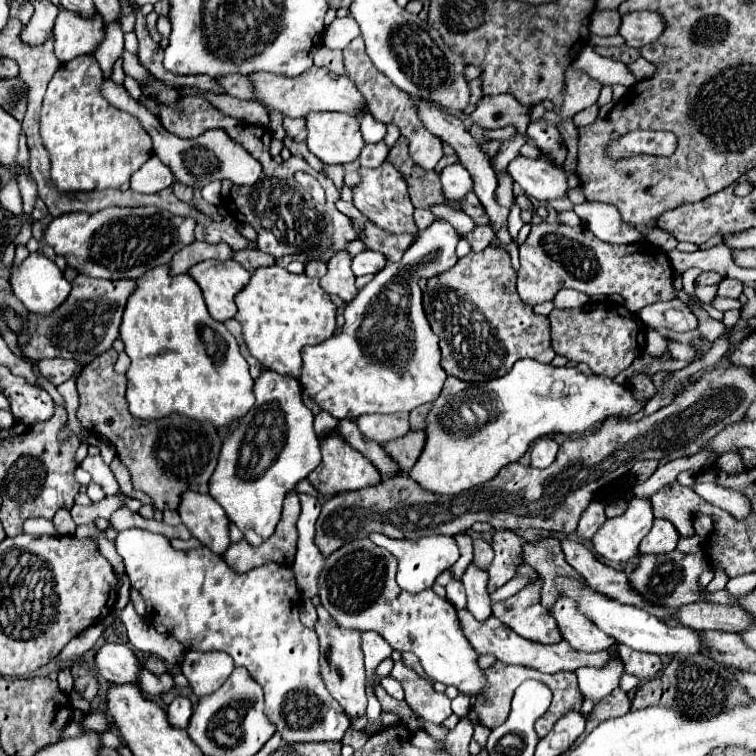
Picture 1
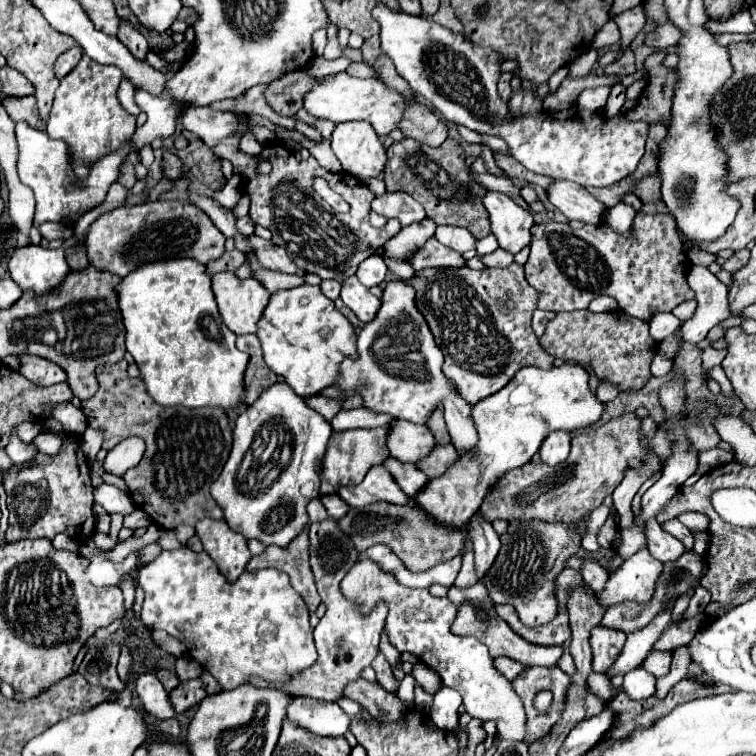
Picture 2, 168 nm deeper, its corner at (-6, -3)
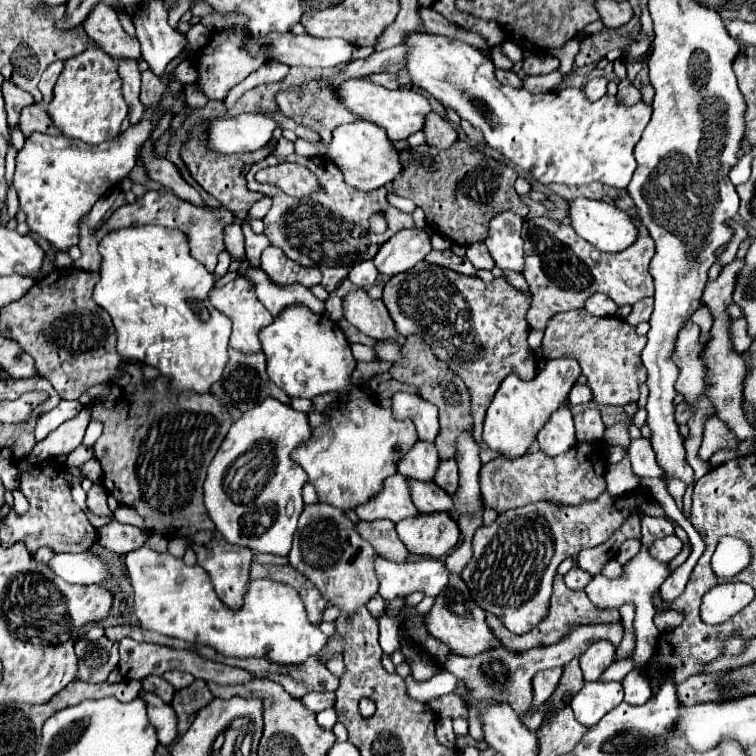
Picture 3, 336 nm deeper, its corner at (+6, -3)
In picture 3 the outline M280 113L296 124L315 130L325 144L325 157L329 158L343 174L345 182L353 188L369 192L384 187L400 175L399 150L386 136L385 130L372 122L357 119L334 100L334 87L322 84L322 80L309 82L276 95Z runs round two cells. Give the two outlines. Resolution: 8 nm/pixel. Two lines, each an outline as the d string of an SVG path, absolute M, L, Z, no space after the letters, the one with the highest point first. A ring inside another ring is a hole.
M322 80L309 82L289 91L281 91L276 95L276 100L282 115L298 125L315 130L324 144L330 142L332 131L338 126L357 122L356 115L349 113L334 100L334 87L322 84Z
M357 119L357 122L338 126L332 131L331 140L325 148L325 157L338 166L345 182L353 188L369 192L392 183L393 178L400 175L399 150L387 138L385 130L372 122Z

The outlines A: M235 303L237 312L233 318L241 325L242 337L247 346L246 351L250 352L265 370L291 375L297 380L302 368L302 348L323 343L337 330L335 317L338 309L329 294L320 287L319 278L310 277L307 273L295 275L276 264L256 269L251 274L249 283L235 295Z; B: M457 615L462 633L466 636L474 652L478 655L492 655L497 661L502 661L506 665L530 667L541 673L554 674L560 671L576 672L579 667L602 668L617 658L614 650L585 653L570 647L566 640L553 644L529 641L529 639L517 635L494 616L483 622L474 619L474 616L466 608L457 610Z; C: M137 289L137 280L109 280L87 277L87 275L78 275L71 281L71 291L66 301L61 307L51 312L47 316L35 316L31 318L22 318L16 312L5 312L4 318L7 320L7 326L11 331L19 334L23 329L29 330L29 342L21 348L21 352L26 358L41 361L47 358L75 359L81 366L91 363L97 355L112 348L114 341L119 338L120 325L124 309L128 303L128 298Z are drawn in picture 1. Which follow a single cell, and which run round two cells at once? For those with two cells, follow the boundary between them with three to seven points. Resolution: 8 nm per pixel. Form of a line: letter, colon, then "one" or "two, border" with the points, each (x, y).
A: one
B: one
C: one

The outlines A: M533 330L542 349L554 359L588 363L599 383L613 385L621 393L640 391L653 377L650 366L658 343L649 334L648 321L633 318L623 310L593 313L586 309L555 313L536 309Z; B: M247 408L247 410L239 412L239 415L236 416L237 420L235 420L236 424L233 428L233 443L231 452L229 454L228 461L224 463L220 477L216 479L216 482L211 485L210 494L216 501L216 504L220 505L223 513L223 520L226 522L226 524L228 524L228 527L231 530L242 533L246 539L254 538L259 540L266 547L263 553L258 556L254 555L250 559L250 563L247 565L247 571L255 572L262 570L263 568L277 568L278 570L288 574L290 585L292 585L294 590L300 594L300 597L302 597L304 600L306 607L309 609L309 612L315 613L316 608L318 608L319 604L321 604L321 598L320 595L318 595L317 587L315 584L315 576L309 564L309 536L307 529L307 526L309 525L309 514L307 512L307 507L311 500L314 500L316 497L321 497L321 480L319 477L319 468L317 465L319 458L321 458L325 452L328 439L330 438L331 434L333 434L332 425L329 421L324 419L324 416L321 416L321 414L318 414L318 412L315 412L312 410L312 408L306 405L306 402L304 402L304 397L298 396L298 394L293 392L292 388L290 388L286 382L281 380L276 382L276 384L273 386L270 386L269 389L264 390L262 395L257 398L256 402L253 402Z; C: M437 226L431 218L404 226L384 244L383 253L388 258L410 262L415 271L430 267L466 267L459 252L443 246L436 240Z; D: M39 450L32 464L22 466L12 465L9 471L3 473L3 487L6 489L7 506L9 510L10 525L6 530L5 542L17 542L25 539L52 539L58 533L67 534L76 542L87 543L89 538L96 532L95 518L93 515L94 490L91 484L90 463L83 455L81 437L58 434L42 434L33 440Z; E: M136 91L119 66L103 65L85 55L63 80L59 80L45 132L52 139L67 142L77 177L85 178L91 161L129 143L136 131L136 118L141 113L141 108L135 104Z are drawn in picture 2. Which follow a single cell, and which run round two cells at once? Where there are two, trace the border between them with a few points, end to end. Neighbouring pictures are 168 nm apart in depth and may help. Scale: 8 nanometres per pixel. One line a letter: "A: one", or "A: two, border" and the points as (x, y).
A: two, border (556, 313), (546, 324), (544, 333), (539, 337)
B: two, border (306, 529), (285, 547), (278, 545), (268, 545), (266, 547)
C: two, border (433, 237), (418, 249), (409, 258), (409, 261)
D: two, border (71, 435), (64, 440), (57, 454), (39, 453)
E: two, border (124, 78), (117, 88), (117, 98), (121, 105), (136, 117)

